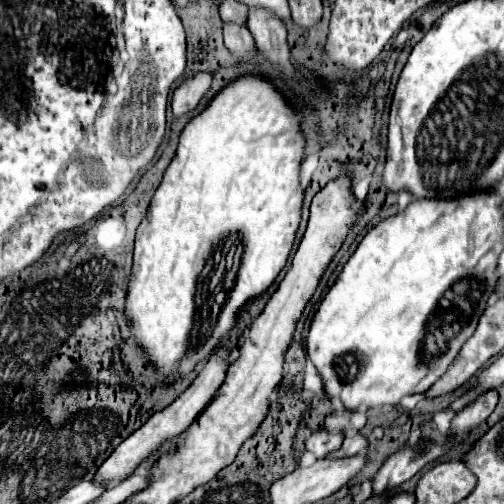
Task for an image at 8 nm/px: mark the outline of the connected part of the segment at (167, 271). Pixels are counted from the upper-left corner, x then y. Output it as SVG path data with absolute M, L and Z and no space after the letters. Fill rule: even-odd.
M244 74L238 76L234 82L228 82L212 100L210 104L190 122L184 126L180 132L178 148L168 164L162 182L150 202L150 208L140 222L136 230L136 250L134 250L134 266L132 266L132 276L128 284L128 296L126 296L126 316L132 320L132 332L136 336L136 342L148 352L150 360L160 368L160 382L170 384L178 376L178 372L190 372L200 360L210 356L210 352L224 340L228 338L230 330L236 324L240 306L244 306L250 298L262 294L278 276L278 272L284 268L288 254L292 250L298 226L300 226L300 214L302 214L302 202L304 202L304 192L300 188L300 164L306 148L306 136L302 132L302 118L296 114L296 110L288 104L288 100L282 96L282 92L262 74ZM226 234L240 234L242 244L244 244L244 254L240 262L238 272L202 272L206 260L212 256L212 250L218 246L218 242Z

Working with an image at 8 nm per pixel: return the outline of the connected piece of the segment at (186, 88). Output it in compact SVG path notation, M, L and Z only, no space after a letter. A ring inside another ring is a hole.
M196 72L196 74L184 78L184 82L172 94L174 116L182 116L182 114L194 110L200 104L200 100L204 98L206 90L210 88L210 82L212 82L210 72Z

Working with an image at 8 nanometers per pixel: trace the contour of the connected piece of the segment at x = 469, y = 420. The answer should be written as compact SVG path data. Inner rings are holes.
M486 390L486 392L480 392L470 404L460 408L460 412L456 412L450 426L450 434L454 434L456 444L462 442L464 432L470 432L478 424L482 424L494 412L496 404L498 404L498 392Z

